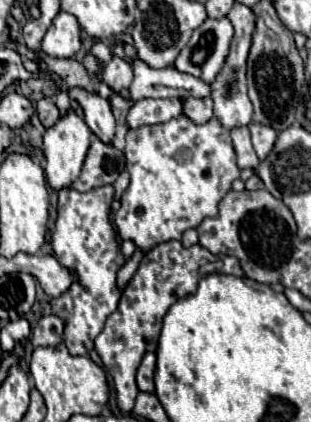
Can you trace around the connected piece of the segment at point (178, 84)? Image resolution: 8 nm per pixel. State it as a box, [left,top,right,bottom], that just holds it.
[125,43,211,101]

